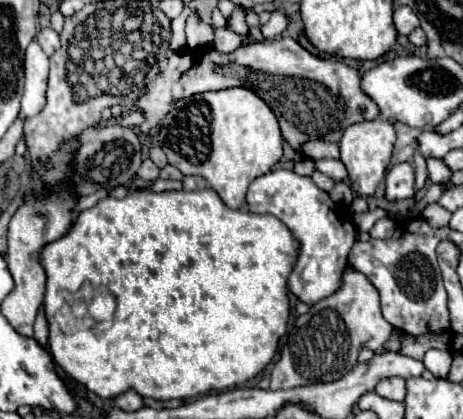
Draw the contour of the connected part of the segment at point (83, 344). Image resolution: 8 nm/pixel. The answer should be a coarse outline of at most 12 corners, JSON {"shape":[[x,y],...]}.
{"shape":[[132,191],[40,253],[50,353],[102,399],[274,359],[300,241]]}

